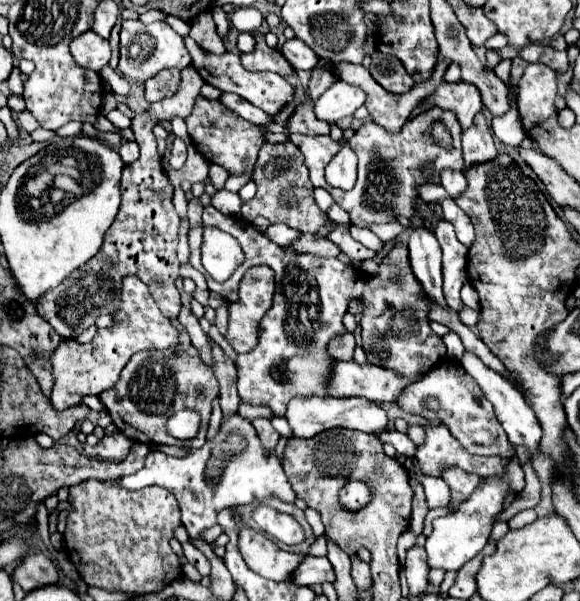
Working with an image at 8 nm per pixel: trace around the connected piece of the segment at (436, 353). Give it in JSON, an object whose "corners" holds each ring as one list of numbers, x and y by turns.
{"corners":[[395,245,381,261,379,273,365,287,363,305,363,347,371,365,387,367,397,375,413,379,445,359,445,345,429,327,427,299,423,299,423,289,411,271,405,247]]}

